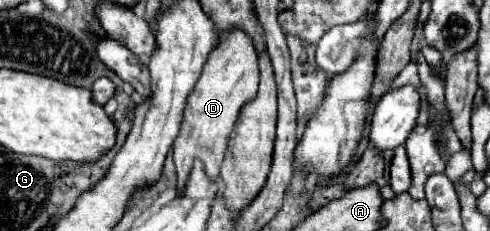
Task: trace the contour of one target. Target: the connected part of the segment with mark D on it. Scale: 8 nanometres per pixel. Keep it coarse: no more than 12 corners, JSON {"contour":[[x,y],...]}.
{"contour":[[243,29],[221,35],[187,97],[173,143],[177,191],[195,159],[219,177],[259,53]]}

